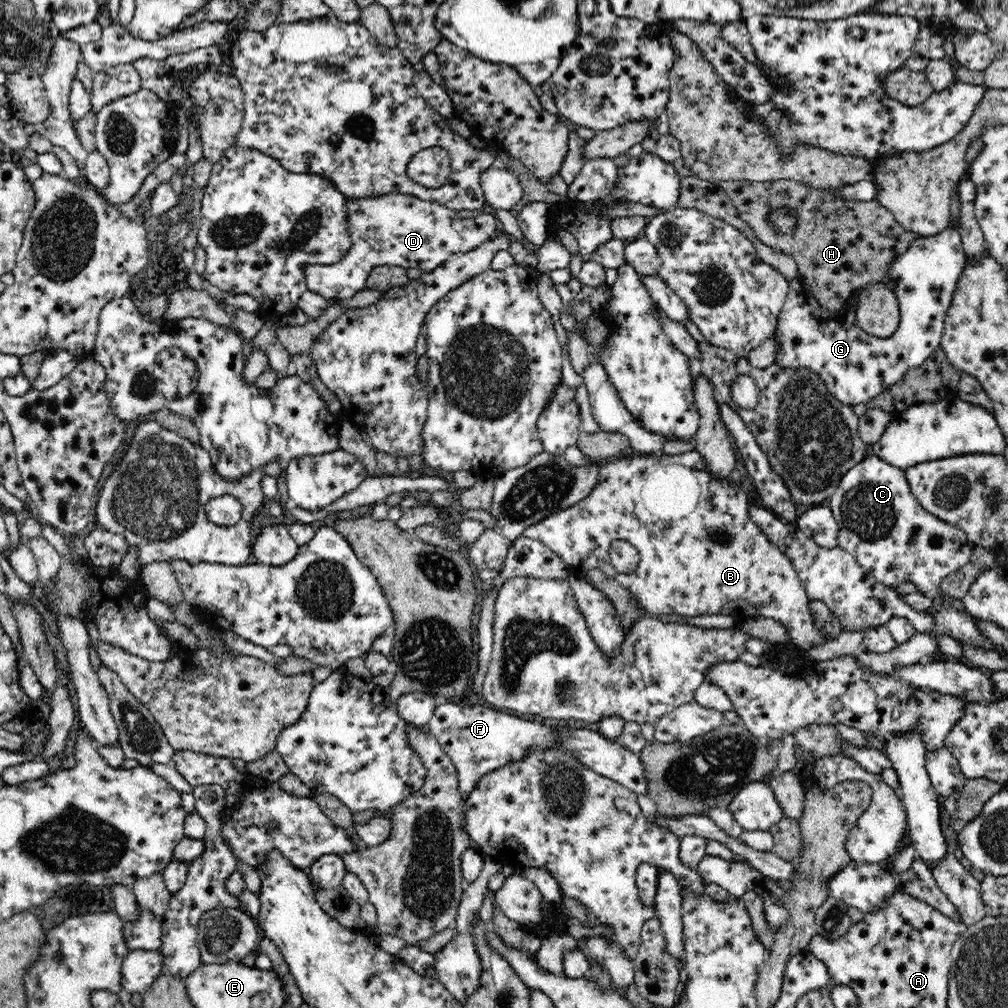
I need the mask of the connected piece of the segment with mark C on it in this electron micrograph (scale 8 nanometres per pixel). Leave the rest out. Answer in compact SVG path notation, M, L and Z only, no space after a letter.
M870 453L844 474L826 504L838 524L839 548L852 554L860 566L884 586L896 588L900 583L914 583L919 593L936 600L941 593L940 584L944 578L971 562L976 545L960 528L940 520L920 506L918 499L912 494L905 471L884 462L874 454Z

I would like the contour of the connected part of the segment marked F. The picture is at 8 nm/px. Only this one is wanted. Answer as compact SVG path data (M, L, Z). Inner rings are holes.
M448 699L447 703L438 705L426 725L452 759L457 768L459 789L464 800L471 794L476 782L488 772L516 762L526 756L530 748L546 748L552 744L552 729L537 719L521 718L515 714L501 712L481 705L461 705Z

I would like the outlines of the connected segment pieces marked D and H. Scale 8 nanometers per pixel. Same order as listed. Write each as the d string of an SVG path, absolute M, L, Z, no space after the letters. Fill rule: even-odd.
M383 194L374 198L347 197L347 230L353 243L350 250L333 265L309 265L305 270L308 290L332 298L334 302L352 298L364 289L370 272L376 266L388 264L402 268L420 268L431 273L452 255L478 248L500 230L494 214L483 213L473 218L462 218L458 211L438 203L420 200L412 195Z
M695 176L681 178L681 191L676 206L695 208L735 226L752 241L756 254L764 263L773 266L788 279L794 278L798 272L805 276L815 299L830 310L830 315L836 313L842 302L846 302L854 292L880 282L888 270L888 262L894 260L898 254L904 254L910 242L919 237L904 229L892 212L877 199L870 202L842 201L834 199L832 189L815 189L794 180L749 182L714 179L704 181ZM776 212L783 212L785 216L793 218L793 223L787 231L780 231L778 223L770 217Z

